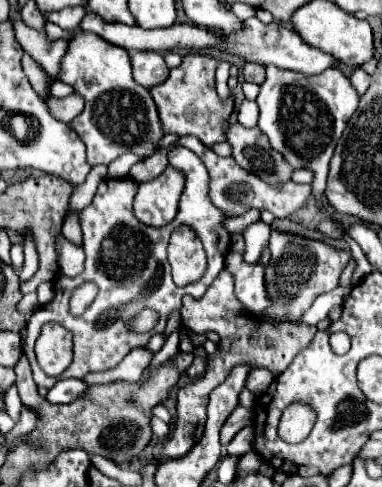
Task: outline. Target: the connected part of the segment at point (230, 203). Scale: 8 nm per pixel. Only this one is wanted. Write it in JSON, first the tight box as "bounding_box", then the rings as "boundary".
{"bounding_box":[176,136,312,218],"boundary":[[[182,136],[182,138],[178,138],[176,144],[178,146],[188,146],[206,164],[206,168],[210,172],[210,198],[228,216],[240,216],[240,214],[248,212],[250,208],[256,208],[256,210],[268,210],[278,218],[286,218],[286,216],[294,214],[296,210],[300,210],[306,204],[308,198],[312,198],[312,186],[310,184],[296,184],[296,182],[290,180],[282,186],[270,186],[264,180],[260,180],[258,176],[254,176],[254,174],[246,172],[244,168],[240,168],[234,158],[218,156],[212,148],[204,146],[196,136]]]}

